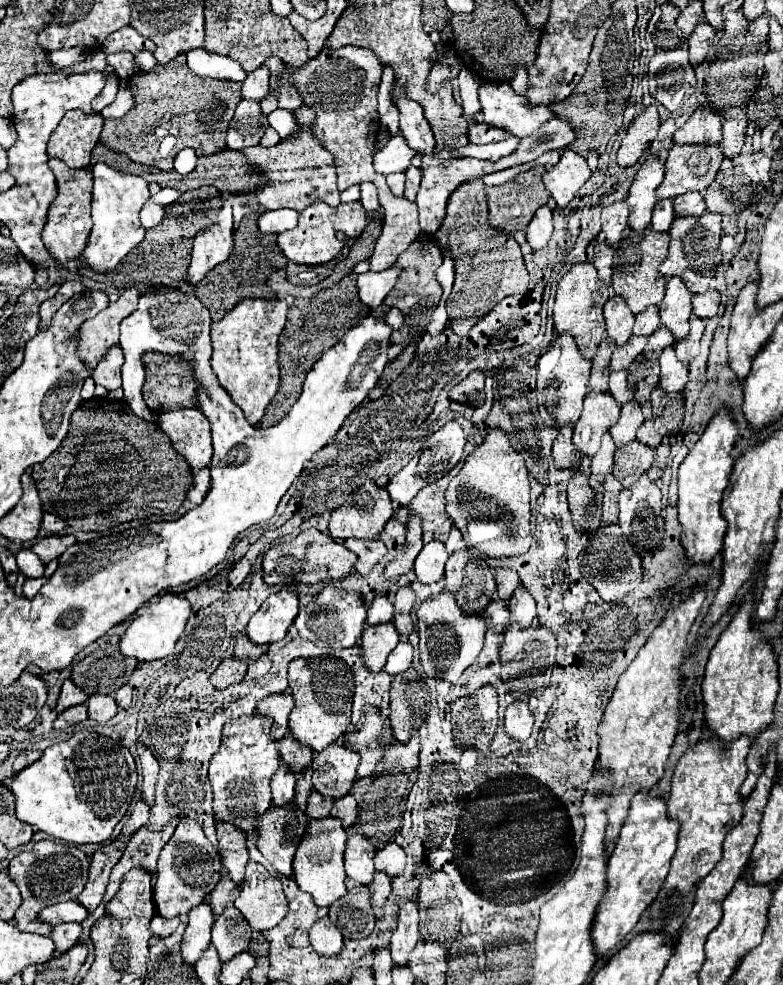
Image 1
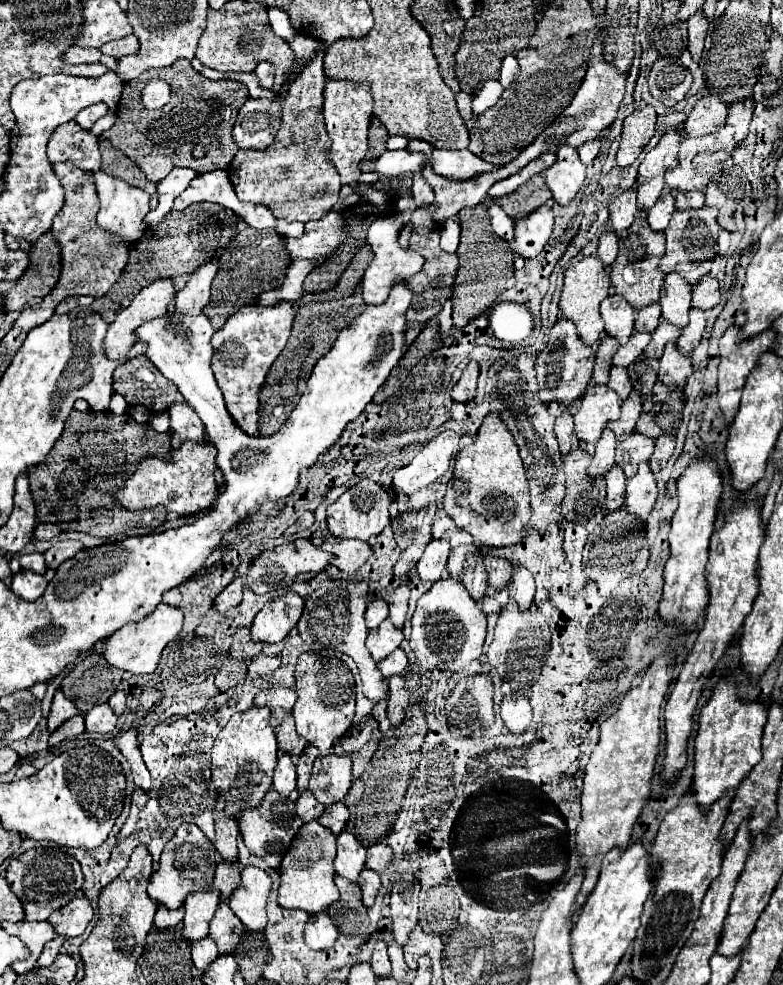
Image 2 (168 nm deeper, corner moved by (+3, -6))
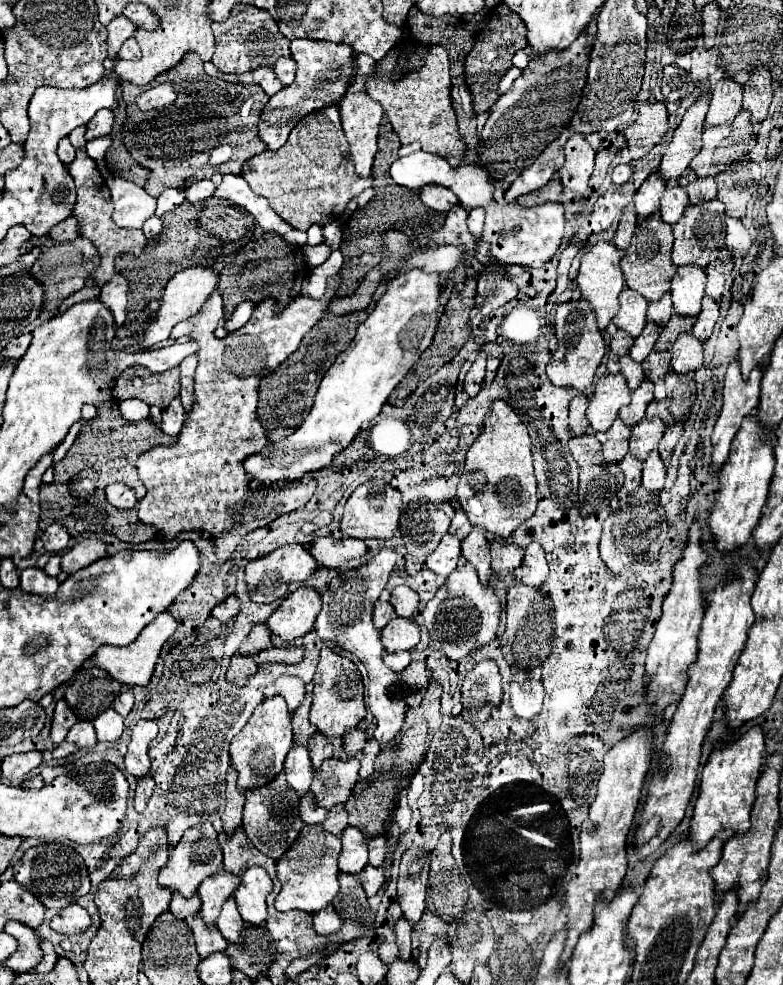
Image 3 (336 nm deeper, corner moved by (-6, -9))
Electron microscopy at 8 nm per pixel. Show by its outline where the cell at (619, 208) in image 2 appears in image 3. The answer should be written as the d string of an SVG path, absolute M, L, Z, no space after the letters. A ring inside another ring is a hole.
M651 174L633 196L633 206L635 206L637 216L647 218L651 212L655 212L663 192L665 192L663 178L659 174Z

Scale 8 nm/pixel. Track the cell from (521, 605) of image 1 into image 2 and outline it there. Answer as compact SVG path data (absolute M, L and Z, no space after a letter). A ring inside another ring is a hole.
M516 567L510 583L508 583L510 597L520 603L522 611L530 609L530 603L534 599L534 577L526 567Z

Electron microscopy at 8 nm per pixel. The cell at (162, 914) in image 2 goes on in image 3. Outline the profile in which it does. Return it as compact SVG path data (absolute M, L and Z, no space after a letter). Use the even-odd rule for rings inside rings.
M175 892L175 894L173 894L173 900L171 900L171 906L169 906L169 912L171 912L175 918L187 920L187 918L193 918L193 916L199 912L199 908L201 908L201 900L199 900L197 894L191 896L191 898L183 898L183 896L179 896L179 894Z

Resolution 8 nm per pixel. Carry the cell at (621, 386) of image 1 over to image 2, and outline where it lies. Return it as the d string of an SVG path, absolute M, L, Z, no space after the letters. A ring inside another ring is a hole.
M612 367L610 369L610 383L608 383L622 399L626 399L632 391L632 383L628 377L628 371L622 367Z

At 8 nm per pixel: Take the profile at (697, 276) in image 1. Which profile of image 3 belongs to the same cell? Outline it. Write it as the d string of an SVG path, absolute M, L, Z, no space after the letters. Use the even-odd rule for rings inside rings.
M709 200L697 206L689 206L683 214L683 218L673 226L675 244L671 260L675 266L689 266L689 264L701 264L701 268L707 266L705 256L719 256L719 252L725 246L725 206L719 200Z

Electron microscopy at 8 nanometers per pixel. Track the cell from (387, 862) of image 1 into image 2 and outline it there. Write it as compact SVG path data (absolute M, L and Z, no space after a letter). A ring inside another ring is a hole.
M376 843L372 847L368 847L368 855L366 855L366 867L382 873L384 869L388 869L390 865L390 857L392 857L392 849L384 843Z

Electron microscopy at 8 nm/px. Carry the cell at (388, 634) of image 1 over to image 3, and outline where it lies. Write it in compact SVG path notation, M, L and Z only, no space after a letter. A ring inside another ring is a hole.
M393 618L381 630L381 642L387 652L413 650L419 644L419 626L407 618Z

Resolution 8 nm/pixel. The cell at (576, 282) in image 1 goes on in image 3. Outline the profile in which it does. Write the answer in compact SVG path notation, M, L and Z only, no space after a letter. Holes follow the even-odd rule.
M599 242L595 244L583 258L581 258L581 268L579 268L579 276L577 276L577 286L581 290L581 298L587 300L587 304L591 304L595 316L597 316L597 324L599 330L603 332L609 322L615 318L615 314L619 312L619 294L623 290L623 274L619 268L619 260L621 260L621 252L607 242Z

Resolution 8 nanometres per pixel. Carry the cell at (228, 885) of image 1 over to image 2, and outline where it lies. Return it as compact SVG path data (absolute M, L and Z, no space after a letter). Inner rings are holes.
M224 859L218 861L218 867L216 867L216 873L214 873L214 887L220 891L220 897L222 899L228 899L232 889L238 885L240 881L240 863L234 861L234 863L228 863Z

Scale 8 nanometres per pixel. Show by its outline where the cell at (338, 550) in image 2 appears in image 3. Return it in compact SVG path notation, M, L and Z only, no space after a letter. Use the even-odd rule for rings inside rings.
M315 538L311 546L311 554L319 562L319 566L341 568L347 562L365 562L369 548L363 540L355 538Z

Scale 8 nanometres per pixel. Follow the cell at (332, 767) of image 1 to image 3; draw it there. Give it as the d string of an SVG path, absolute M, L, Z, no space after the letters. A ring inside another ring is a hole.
M357 758L325 760L311 782L311 792L315 794L315 802L325 810L331 810L337 804L345 804L345 800L351 796L355 782L359 780L357 772L359 772Z

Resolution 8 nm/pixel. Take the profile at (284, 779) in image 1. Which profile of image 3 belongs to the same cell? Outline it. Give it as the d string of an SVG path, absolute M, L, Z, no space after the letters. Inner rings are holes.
M293 746L285 758L283 764L283 772L287 776L287 784L299 794L303 796L309 790L309 784L313 780L313 768L311 768L311 760L309 760L309 752L305 746Z

